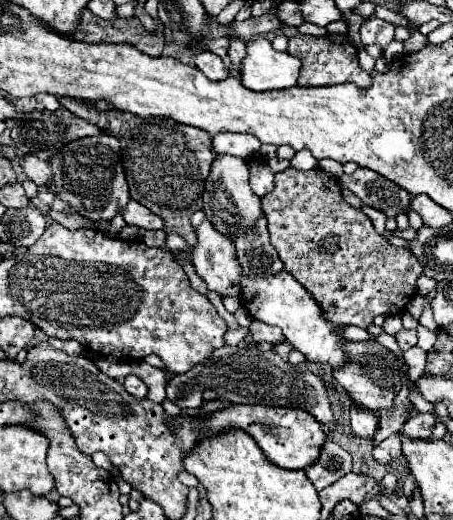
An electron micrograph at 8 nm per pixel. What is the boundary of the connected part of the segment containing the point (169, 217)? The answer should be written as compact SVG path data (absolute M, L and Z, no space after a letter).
M65 97L65 109L71 113L99 125L105 133L115 135L121 141L123 169L129 183L131 199L145 205L155 215L163 217L165 233L181 235L187 245L195 247L195 227L191 225L191 215L203 207L203 191L215 159L211 147L211 135L203 129L193 129L189 125L175 123L173 119L143 119L127 111L95 111L83 103Z

